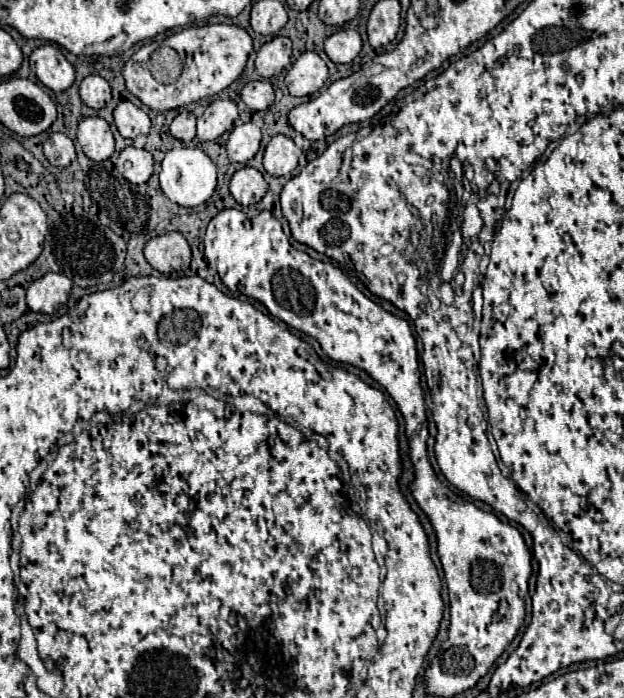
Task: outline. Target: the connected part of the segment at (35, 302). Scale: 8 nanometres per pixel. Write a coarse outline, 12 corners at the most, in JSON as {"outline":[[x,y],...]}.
{"outline":[[46,273],[26,291],[28,309],[54,315],[66,301],[72,281]]}

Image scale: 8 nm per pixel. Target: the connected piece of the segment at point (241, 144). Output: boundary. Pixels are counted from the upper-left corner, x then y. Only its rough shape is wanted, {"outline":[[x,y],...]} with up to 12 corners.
{"outline":[[252,121],[234,127],[226,143],[230,161],[250,161],[262,131]]}

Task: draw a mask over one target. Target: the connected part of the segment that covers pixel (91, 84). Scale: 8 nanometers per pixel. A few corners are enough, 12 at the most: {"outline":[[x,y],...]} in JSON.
{"outline":[[100,75],[80,83],[82,103],[104,109],[112,99],[110,85]]}

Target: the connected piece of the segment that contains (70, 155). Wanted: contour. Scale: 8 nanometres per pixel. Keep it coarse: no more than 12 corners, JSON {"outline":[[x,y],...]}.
{"outline":[[64,133],[44,141],[44,155],[56,167],[76,159],[74,143]]}

